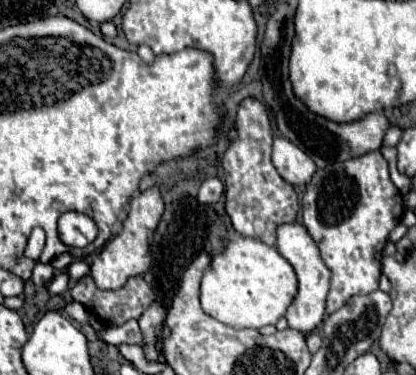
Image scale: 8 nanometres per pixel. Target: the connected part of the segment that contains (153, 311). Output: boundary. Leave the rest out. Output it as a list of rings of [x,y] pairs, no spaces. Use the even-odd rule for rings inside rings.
[[[154,301],[144,313],[142,317],[138,319],[140,321],[140,329],[142,329],[142,335],[144,335],[144,353],[146,353],[146,359],[158,359],[158,353],[156,353],[156,347],[154,347],[154,329],[156,325],[160,325],[162,321],[166,319],[166,309],[162,303]]]

